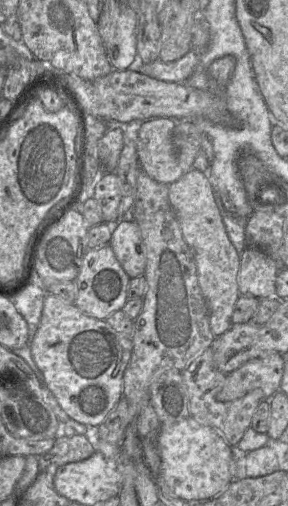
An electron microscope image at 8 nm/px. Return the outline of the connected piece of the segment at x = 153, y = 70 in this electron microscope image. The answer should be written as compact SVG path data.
M190 50L180 59L173 62L155 60L151 63L138 63L128 69L139 71L159 81L184 82L194 73L200 62L201 52Z

